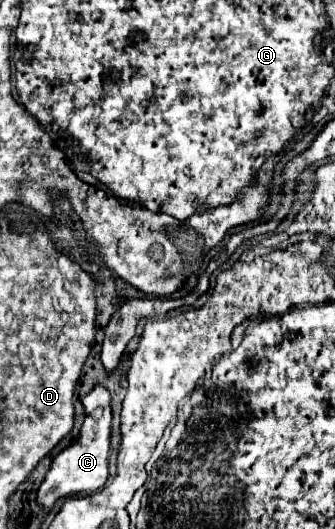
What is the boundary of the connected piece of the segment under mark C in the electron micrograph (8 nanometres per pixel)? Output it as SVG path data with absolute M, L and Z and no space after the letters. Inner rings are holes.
M96 385L94 391L90 391L84 397L84 407L86 407L86 419L82 423L78 439L56 455L56 459L52 461L52 467L50 467L46 479L44 479L44 483L38 489L36 501L46 511L50 511L60 497L76 495L76 493L82 493L82 491L96 491L108 479L110 421L112 421L112 409L110 409L110 393L108 393L108 389L102 387L102 385ZM96 409L102 409L102 413L98 417L94 415Z

